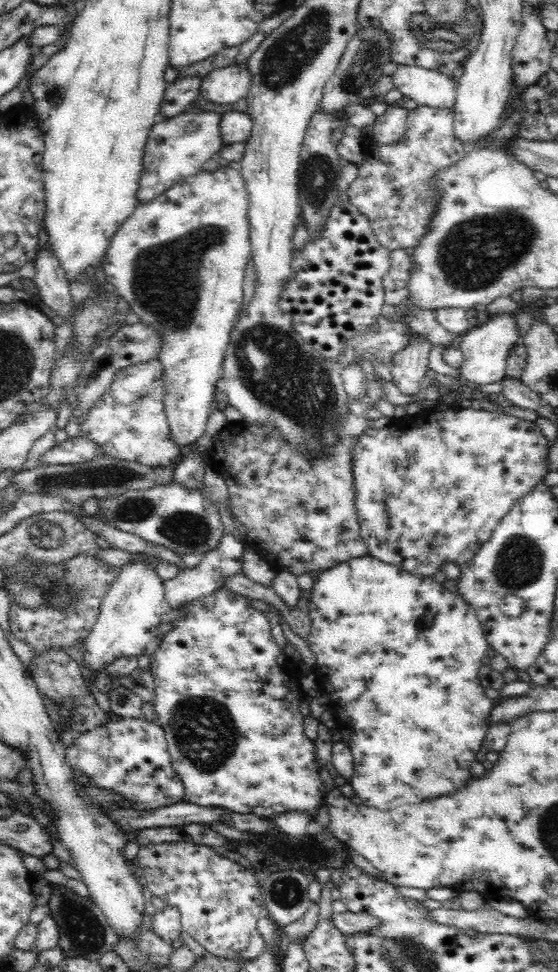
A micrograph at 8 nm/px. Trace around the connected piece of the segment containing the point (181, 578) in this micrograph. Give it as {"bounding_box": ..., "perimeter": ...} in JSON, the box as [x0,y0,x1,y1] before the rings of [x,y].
{"bounding_box":[164,532,242,609],"perimeter":[[[226,532],[221,536],[214,550],[200,557],[201,562],[195,568],[184,569],[172,580],[164,581],[165,602],[171,609],[182,607],[189,600],[202,598],[223,587],[223,581],[233,575],[242,573],[242,544],[232,534]]]}

